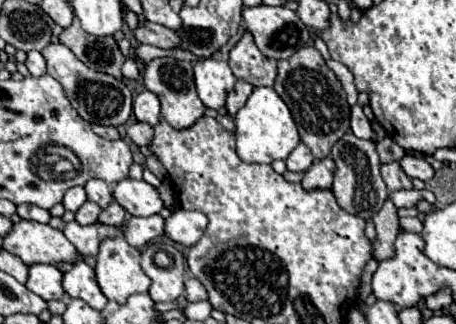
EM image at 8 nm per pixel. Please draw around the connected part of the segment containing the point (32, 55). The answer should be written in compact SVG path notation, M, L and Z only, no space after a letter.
M28 51L28 57L26 57L26 69L30 71L32 77L42 77L46 75L46 63L44 63L44 57L38 53L38 51Z

